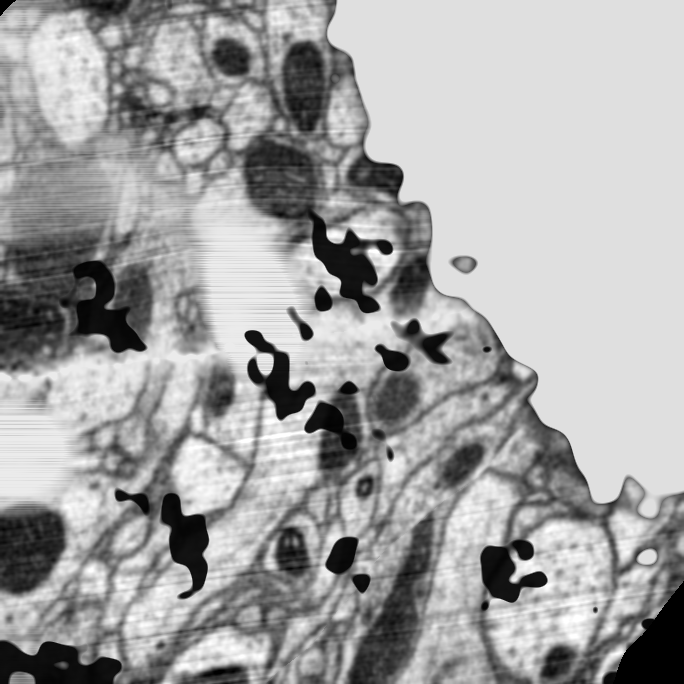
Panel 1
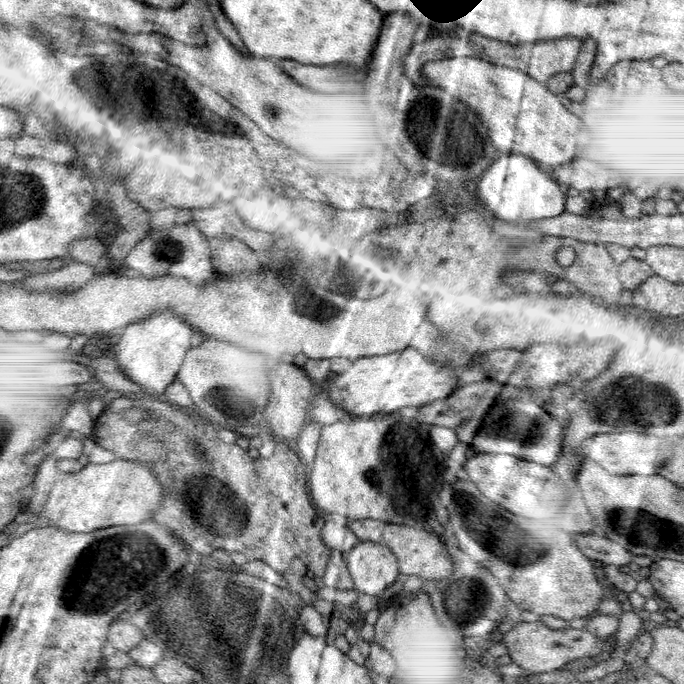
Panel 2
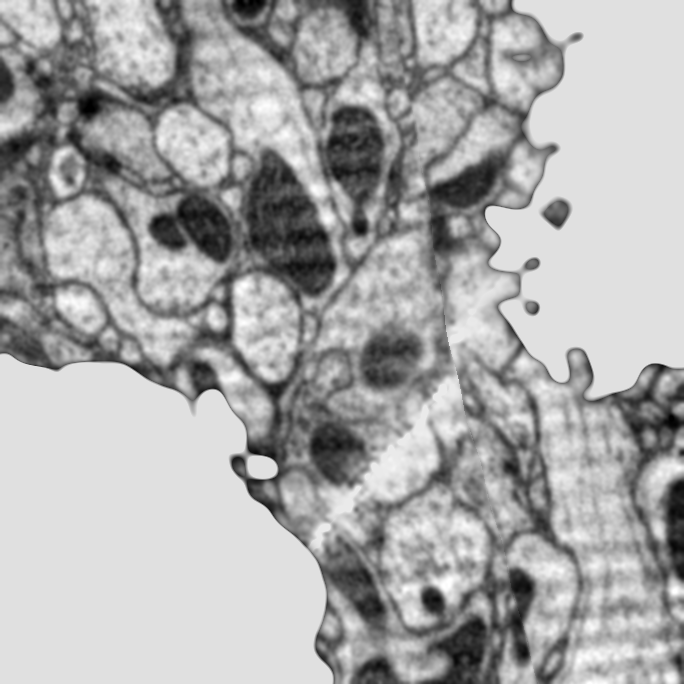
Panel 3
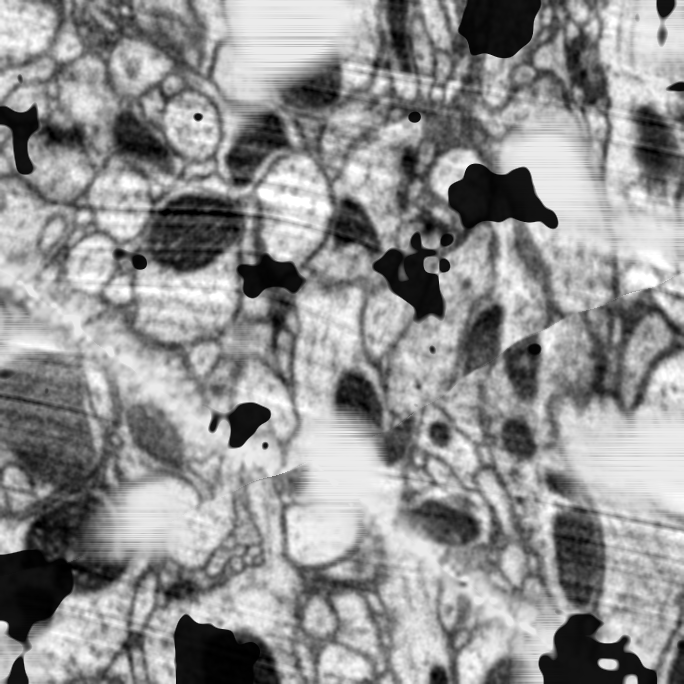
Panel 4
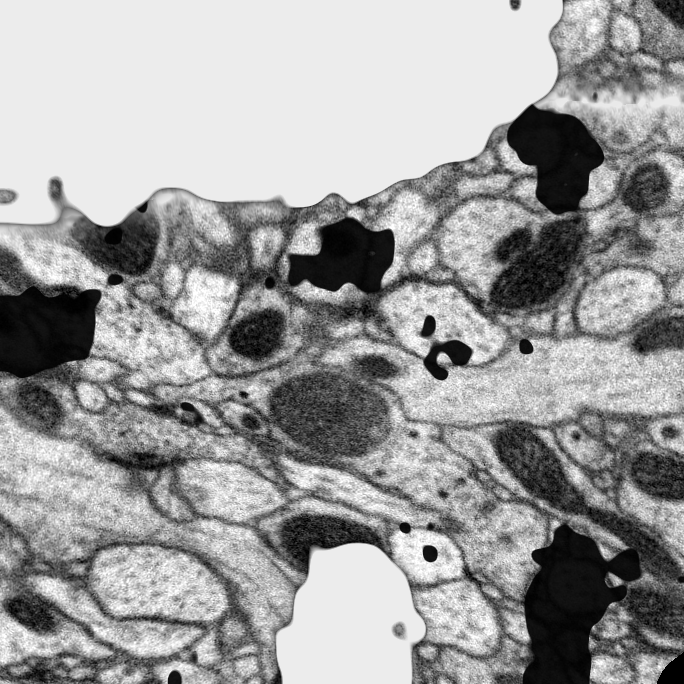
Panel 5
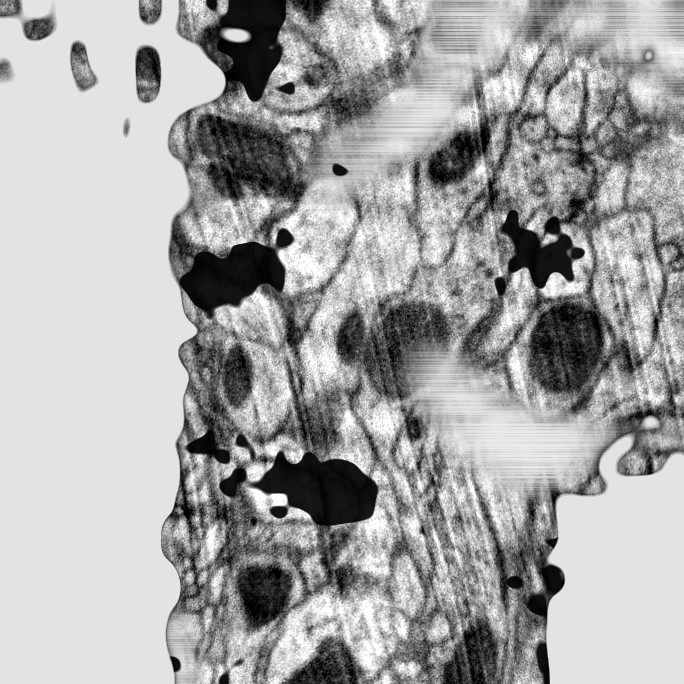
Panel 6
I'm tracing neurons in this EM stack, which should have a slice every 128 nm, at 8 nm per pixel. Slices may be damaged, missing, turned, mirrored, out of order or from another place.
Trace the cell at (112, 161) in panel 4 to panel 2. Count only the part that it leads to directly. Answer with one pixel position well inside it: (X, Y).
(416, 551)

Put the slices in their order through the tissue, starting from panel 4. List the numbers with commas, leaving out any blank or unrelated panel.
4, 1, 2, 6, 5, 3

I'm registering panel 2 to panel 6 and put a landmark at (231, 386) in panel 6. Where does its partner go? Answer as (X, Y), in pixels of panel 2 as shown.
(227, 411)

